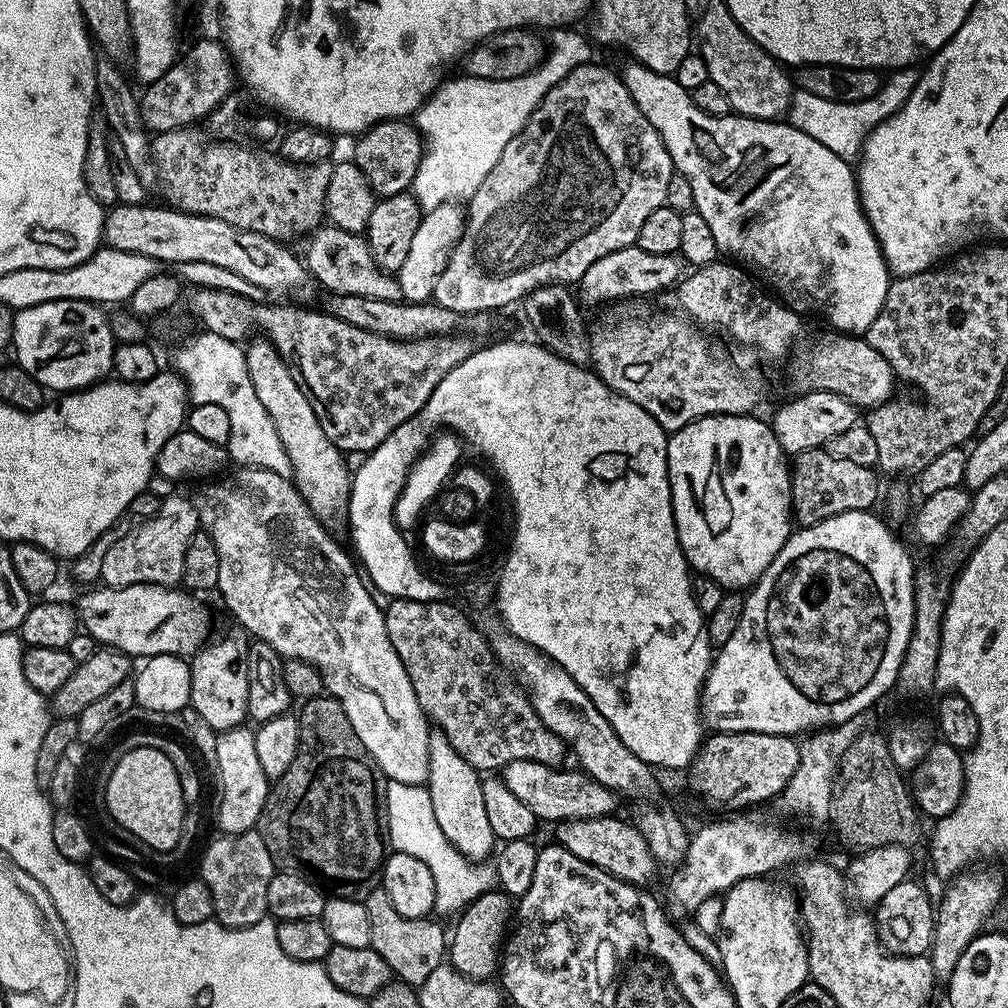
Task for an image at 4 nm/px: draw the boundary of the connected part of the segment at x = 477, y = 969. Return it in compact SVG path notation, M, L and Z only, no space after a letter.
M499 890L483 892L461 911L454 932L448 940L448 962L472 980L485 980L495 975L502 956L502 947L512 920L511 897Z

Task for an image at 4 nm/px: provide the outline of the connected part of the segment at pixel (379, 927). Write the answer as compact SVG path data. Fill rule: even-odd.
M377 886L363 897L366 914L370 917L370 946L390 966L393 977L397 981L419 986L438 970L446 960L446 930L440 924L435 924L432 918L419 920L406 918L394 910L394 902L386 894L382 886Z

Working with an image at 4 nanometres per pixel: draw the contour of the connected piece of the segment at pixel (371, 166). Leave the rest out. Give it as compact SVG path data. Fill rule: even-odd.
M407 119L384 120L368 131L359 133L356 142L354 163L362 170L362 174L366 174L377 197L393 196L411 189L426 147L426 141L415 123Z

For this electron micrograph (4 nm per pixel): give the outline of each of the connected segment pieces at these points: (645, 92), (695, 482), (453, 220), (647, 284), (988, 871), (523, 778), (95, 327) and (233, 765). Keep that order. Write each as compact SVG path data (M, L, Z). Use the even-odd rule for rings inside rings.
M628 62L624 72L622 71L622 79L626 90L630 90L630 98L634 98L634 106L638 106L638 110L642 110L646 122L650 122L650 126L654 126L654 130L658 130L658 134L672 159L673 169L681 172L694 189L695 211L700 212L702 218L706 218L706 223L714 234L714 242L718 242L721 253L749 269L757 268L761 276L759 279L773 293L779 294L784 303L791 306L795 312L801 314L813 312L814 315L829 320L836 327L833 329L840 334L867 333L870 322L874 322L874 318L878 318L878 310L882 310L882 302L886 302L890 273L880 244L877 242L875 234L872 233L870 222L864 216L863 206L860 205L858 176L853 165L847 160L838 158L838 154L834 154L834 150L826 150L826 146L822 146L822 142L810 138L810 134L806 134L800 128L795 128L790 122L755 120L739 114L711 116L698 110L698 106L694 106L692 101L692 93L687 92L682 86L678 86L675 75L655 72L641 64Z
M759 415L747 416L704 416L700 420L690 422L682 430L671 433L668 438L668 481L672 491L672 509L674 522L678 530L678 542L682 546L684 556L688 560L688 567L693 573L714 578L714 582L721 584L725 590L748 590L759 580L760 576L774 562L778 550L794 531L794 517L792 514L792 473L789 457L782 450L776 435L772 433L771 423L759 420Z
M452 201L437 208L429 208L423 213L418 231L410 242L410 251L406 262L402 262L398 273L403 299L413 304L422 304L433 299L432 291L440 275L446 270L446 262L452 250L464 233L467 223L466 210L463 205Z
M635 246L614 250L606 254L606 258L598 258L598 262L592 263L586 269L586 274L582 274L578 281L578 300L584 306L608 303L611 305L613 302L628 302L636 298L632 296L652 296L663 288L671 289L681 279L680 268L682 269L681 261L675 255L649 254Z
M969 866L947 881L948 889L935 909L936 933L932 939L930 959L936 979L940 982L947 981L954 974L954 966L958 966L958 958L962 958L962 950L966 950L972 939L985 931L984 923L1004 894L1004 876L999 867L976 867L980 866Z
M519 760L510 762L503 768L502 779L506 782L506 787L514 793L514 798L519 798L525 806L530 806L530 810L540 822L597 820L617 811L618 793L583 770L565 771L542 762Z
M82 300L42 302L41 305L19 309L12 317L14 334L10 348L14 353L15 363L49 391L79 391L99 383L111 373L116 345L111 319L106 318L103 312L105 311L97 303Z
M241 726L219 733L217 752L220 809L216 812L216 820L220 823L219 831L230 836L241 835L259 825L270 787L268 776L262 774L262 766L258 763L255 731L251 727Z

